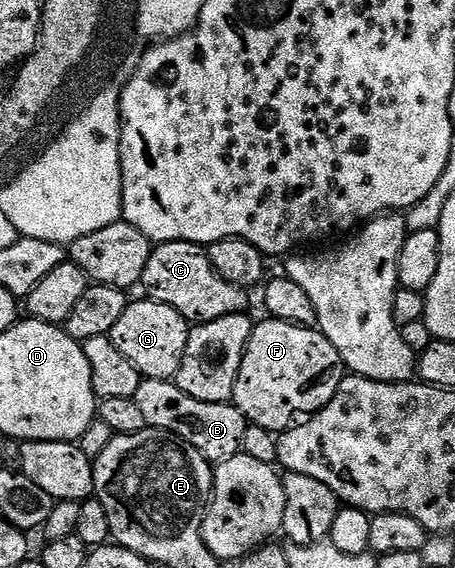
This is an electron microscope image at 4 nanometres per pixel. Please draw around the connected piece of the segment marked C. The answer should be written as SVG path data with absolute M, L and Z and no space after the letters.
M164 242L155 245L151 249L148 264L144 268L140 286L141 289L146 289L147 299L168 304L168 308L176 308L176 312L180 312L180 316L184 316L191 324L211 322L220 320L220 316L243 313L250 302L249 296L246 295L249 293L243 287L232 284L218 275L216 268L212 268L209 253L196 242Z

